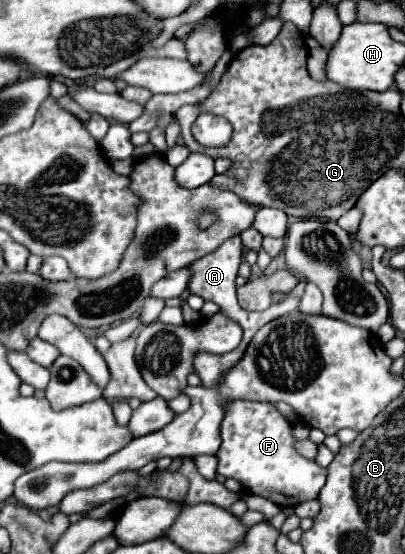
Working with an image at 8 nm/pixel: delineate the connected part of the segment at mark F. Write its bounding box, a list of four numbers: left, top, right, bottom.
[217,402,327,506]

